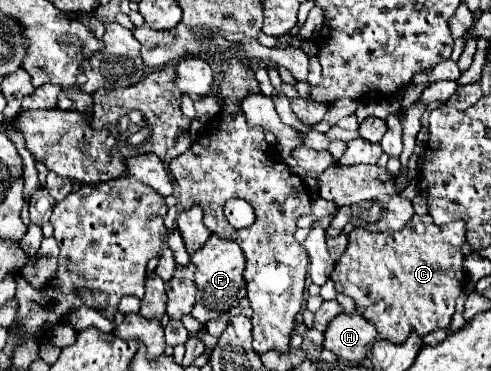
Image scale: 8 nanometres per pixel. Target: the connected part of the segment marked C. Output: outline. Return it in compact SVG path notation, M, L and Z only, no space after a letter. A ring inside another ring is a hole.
M415 214L415 216L407 222L407 226L405 226L403 230L399 230L399 232L367 232L365 228L353 228L351 234L349 234L349 248L347 248L345 254L335 262L335 268L333 268L333 272L331 272L331 280L335 282L335 290L337 290L337 292L343 292L343 294L347 294L349 298L353 298L353 302L355 302L355 306L357 306L357 312L359 312L361 316L365 316L367 320L371 320L371 322L377 326L377 332L379 332L381 338L385 338L385 340L389 340L389 342L395 342L395 344L401 344L401 342L405 342L405 338L407 338L411 332L417 332L419 336L425 336L425 334L429 334L429 332L433 332L433 330L437 330L437 328L447 328L447 326L449 326L451 316L453 316L453 312L455 312L455 300L457 300L457 296L463 292L461 280L465 278L465 274L463 274L463 256L461 256L461 250L459 250L463 242L465 242L465 224L463 224L463 220L455 220L455 222L449 222L449 224L445 224L445 226L437 226L429 214L423 214L423 216L417 216L417 214Z

